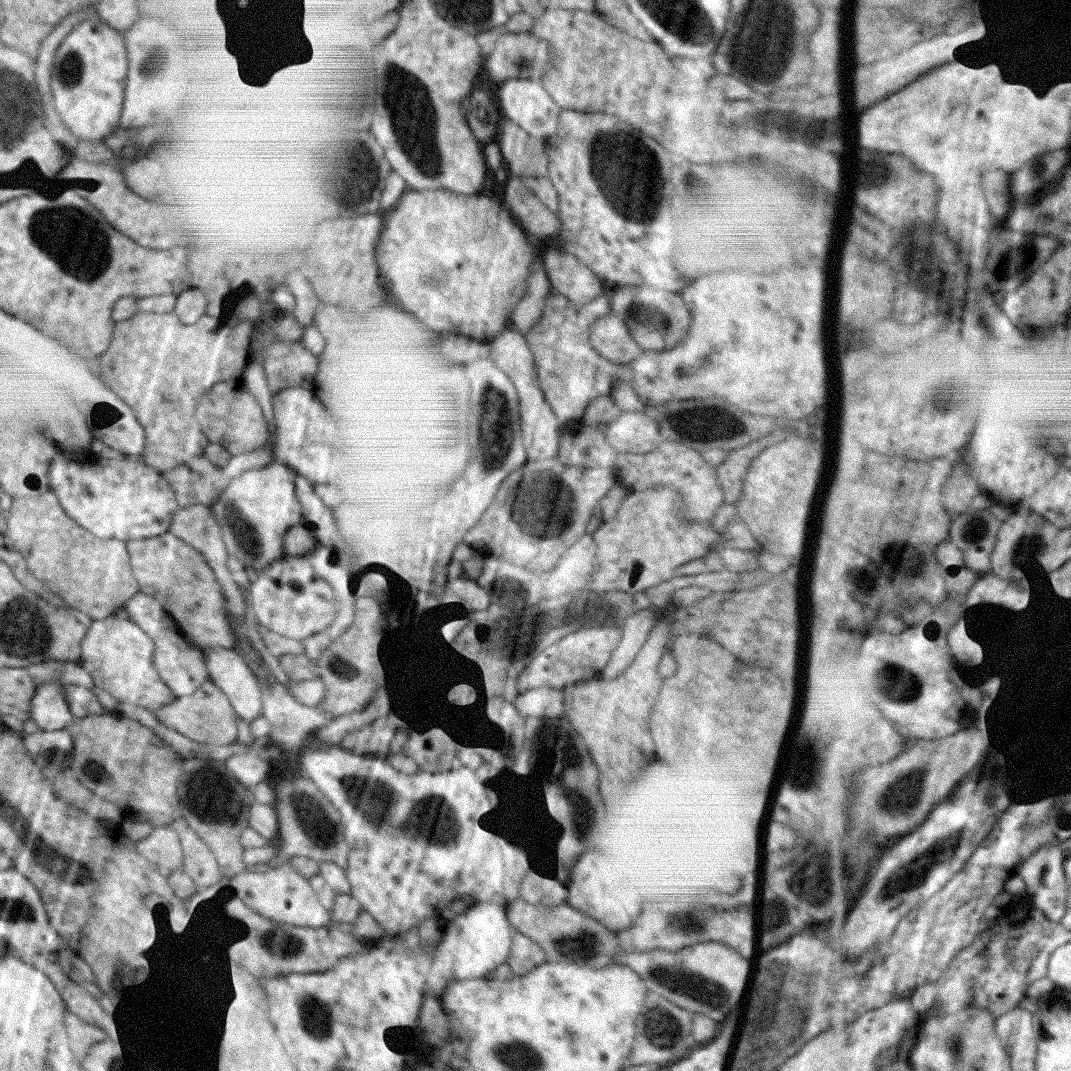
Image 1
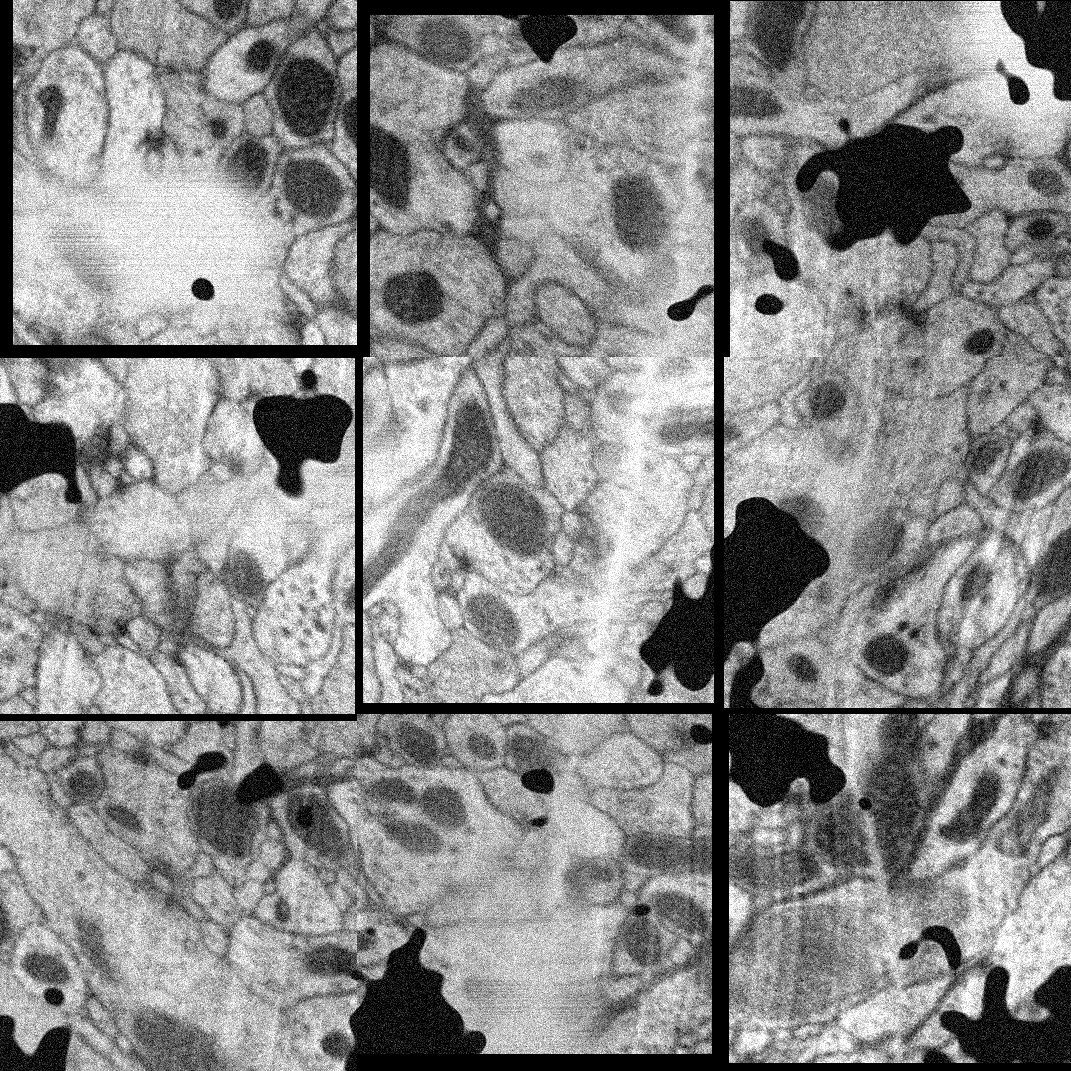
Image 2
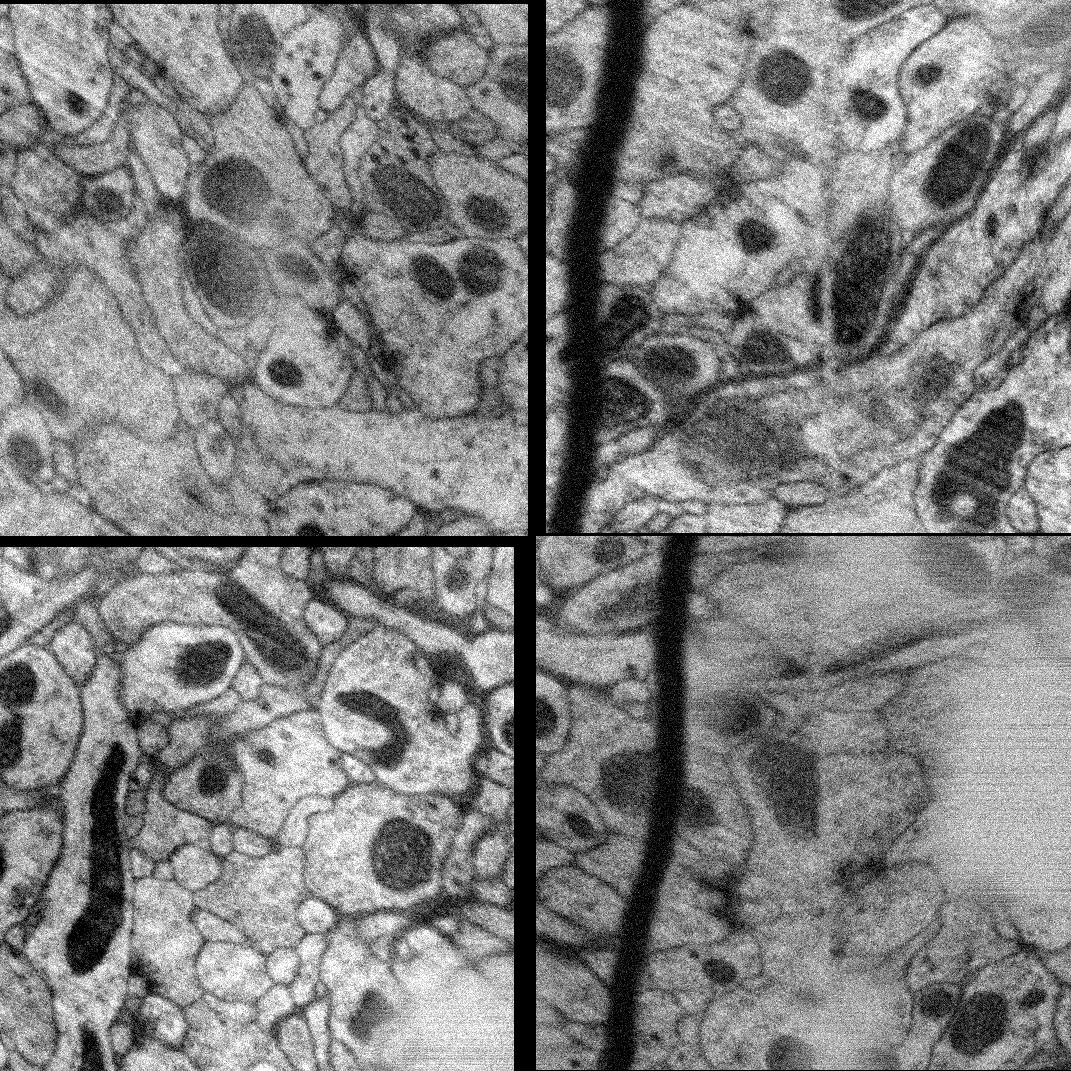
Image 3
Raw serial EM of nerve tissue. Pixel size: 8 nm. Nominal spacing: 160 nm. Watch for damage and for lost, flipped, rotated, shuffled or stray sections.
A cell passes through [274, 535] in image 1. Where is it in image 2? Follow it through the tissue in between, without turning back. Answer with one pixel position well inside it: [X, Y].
[257, 555]

